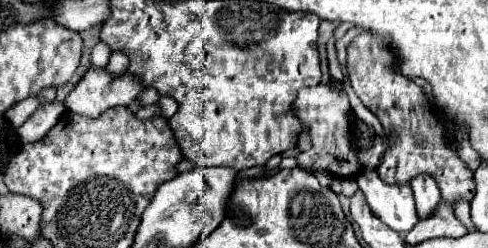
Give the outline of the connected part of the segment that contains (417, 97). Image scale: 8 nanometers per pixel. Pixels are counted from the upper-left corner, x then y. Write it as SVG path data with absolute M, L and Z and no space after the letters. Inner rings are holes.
M369 33L357 35L347 45L347 65L349 65L349 79L353 91L359 95L363 105L367 105L383 123L385 137L387 137L387 151L377 167L381 181L389 185L409 183L413 177L427 173L437 179L439 189L445 193L445 201L455 203L459 197L471 201L471 175L459 155L443 143L443 125L431 105L427 103L427 95L407 77L399 75L395 69L395 55L383 39L375 39Z

